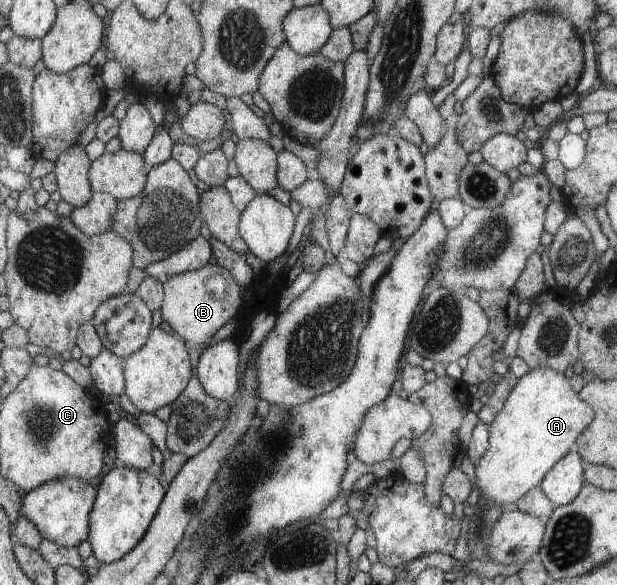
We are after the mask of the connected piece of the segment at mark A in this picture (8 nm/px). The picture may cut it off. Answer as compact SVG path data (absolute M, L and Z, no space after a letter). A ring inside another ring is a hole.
M545 366L529 370L517 380L491 422L487 452L474 464L475 486L481 498L512 507L529 490L540 486L545 474L574 449L595 412L579 398L569 380L563 372Z

